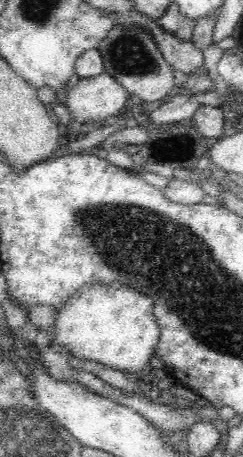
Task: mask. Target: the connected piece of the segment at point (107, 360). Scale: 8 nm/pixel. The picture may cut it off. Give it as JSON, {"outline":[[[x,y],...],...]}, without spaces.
{"outline":[[[88,283],[57,311],[51,343],[65,347],[78,359],[101,363],[118,371],[146,371],[160,337],[150,297],[119,283]]]}

